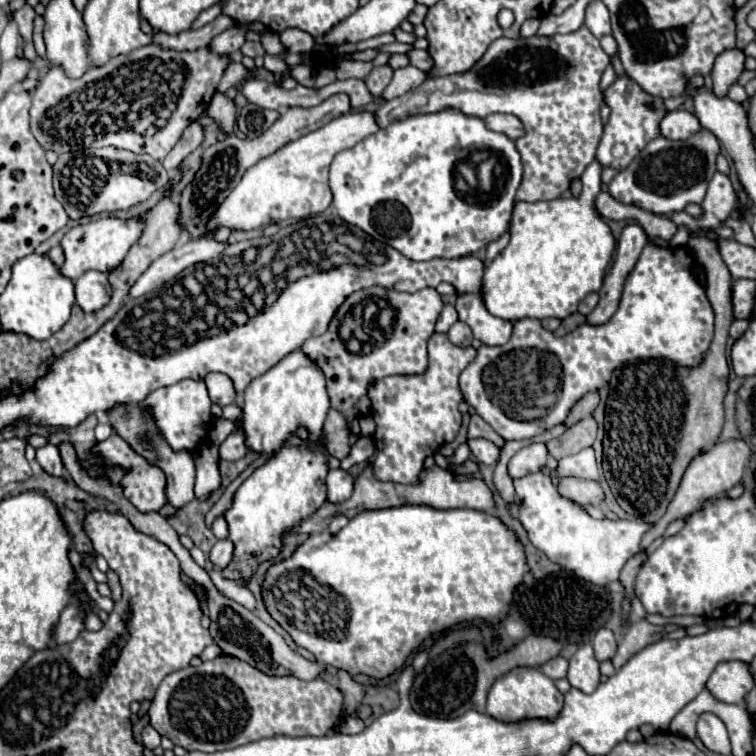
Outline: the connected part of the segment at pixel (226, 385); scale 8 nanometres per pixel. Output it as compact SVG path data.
M212 372L204 378L204 382L206 382L206 388L208 388L210 400L216 402L218 406L226 406L226 404L232 404L236 400L234 382L226 374Z

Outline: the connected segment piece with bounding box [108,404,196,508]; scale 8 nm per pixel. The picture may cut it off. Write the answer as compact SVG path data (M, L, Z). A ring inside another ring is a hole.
M134 404L128 406L116 406L116 410L108 412L110 416L110 424L116 430L116 434L120 434L138 454L142 454L144 458L148 458L148 462L156 462L156 466L160 466L166 472L168 478L168 502L174 508L182 508L186 504L190 504L194 500L194 458L192 454L184 454L184 452L174 452L158 434L156 434L156 426L152 426L152 422L148 422L148 418L144 418L144 414L140 414L140 408Z

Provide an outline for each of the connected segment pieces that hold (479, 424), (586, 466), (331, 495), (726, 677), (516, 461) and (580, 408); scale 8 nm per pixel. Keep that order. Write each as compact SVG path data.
M474 414L474 416L472 416L470 426L468 426L468 440L474 440L474 438L486 438L486 440L494 442L498 448L502 448L502 446L504 446L502 436L500 436L500 434L496 434L496 432L492 430L492 426L488 426L488 424L478 416L478 414Z
M586 448L574 456L562 458L558 462L558 476L578 476L578 478L592 478L598 480L598 466L594 458L594 450Z
M330 470L326 476L326 486L328 486L328 502L340 504L346 498L350 498L352 488L354 488L354 478L346 470Z
M722 662L714 668L706 688L718 702L742 704L746 694L754 688L748 664L744 662Z
M530 444L530 446L518 450L510 458L508 476L512 480L516 480L516 478L522 478L526 474L532 474L546 464L546 458L548 458L548 450L544 444Z
M588 392L588 394L584 394L584 396L572 406L572 410L570 410L568 418L566 418L566 426L572 426L572 424L576 424L578 420L586 418L588 414L592 414L594 408L598 406L598 400L600 400L600 398L598 398L596 392Z

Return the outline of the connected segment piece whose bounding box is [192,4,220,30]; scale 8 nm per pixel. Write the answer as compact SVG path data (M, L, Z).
M214 4L212 8L208 8L208 10L204 10L196 20L194 20L194 24L192 24L192 30L198 30L198 28L202 28L202 26L206 26L208 22L212 22L216 16L220 16L220 4Z

